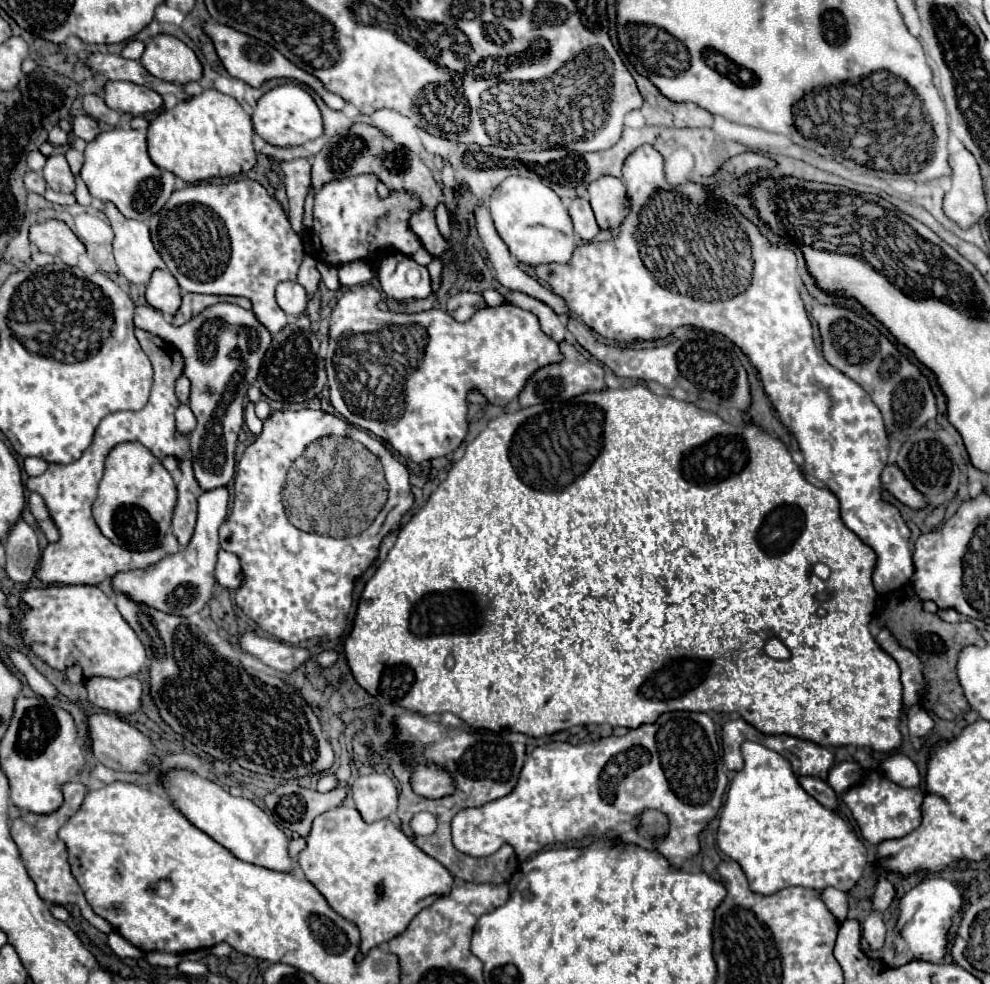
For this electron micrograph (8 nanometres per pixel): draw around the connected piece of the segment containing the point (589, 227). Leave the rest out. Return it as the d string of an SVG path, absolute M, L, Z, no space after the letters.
M573 199L569 203L569 215L573 219L575 233L583 241L593 241L593 237L599 233L599 227L597 227L597 221L595 221L589 201L587 199Z

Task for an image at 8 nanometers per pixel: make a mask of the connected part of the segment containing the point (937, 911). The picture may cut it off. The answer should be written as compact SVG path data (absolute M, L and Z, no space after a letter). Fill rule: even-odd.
M929 877L921 881L917 887L913 887L909 893L901 899L901 913L909 913L909 923L899 931L899 941L895 941L895 959L893 965L905 965L913 959L923 961L937 961L947 951L947 931L951 927L953 917L959 913L963 905L961 891L947 879L941 877Z

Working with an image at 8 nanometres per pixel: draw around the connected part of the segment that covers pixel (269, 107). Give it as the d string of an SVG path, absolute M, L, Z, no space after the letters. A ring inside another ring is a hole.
M281 85L265 93L253 111L255 133L275 147L297 147L323 135L321 113L313 97L299 85Z

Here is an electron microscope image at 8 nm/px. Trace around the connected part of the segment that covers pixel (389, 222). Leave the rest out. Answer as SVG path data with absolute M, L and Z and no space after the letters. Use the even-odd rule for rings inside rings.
M355 175L331 181L317 191L311 239L321 245L323 253L317 255L323 263L337 267L351 261L373 261L373 265L379 265L391 251L411 257L421 247L419 237L415 237L409 227L409 217L423 209L423 205L407 191L391 191L389 197L381 199L375 185L377 181L373 175Z

